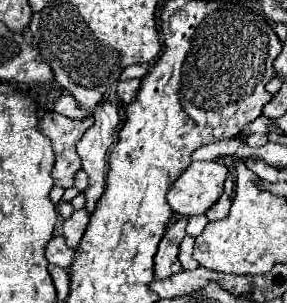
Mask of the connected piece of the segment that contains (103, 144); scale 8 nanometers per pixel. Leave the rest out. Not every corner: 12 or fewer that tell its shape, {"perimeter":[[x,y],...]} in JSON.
{"perimeter":[[115,104],[93,110],[95,124],[77,144],[89,176],[85,210],[105,190],[107,150],[121,122]]}

